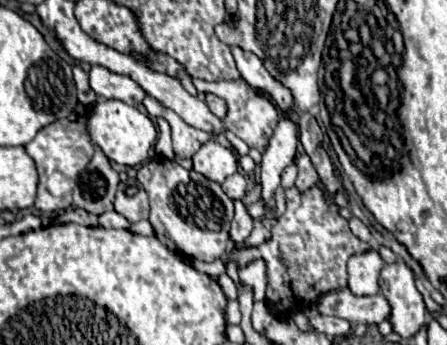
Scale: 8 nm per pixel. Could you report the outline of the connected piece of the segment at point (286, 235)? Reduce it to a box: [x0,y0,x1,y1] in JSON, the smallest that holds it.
[230,187,370,313]

